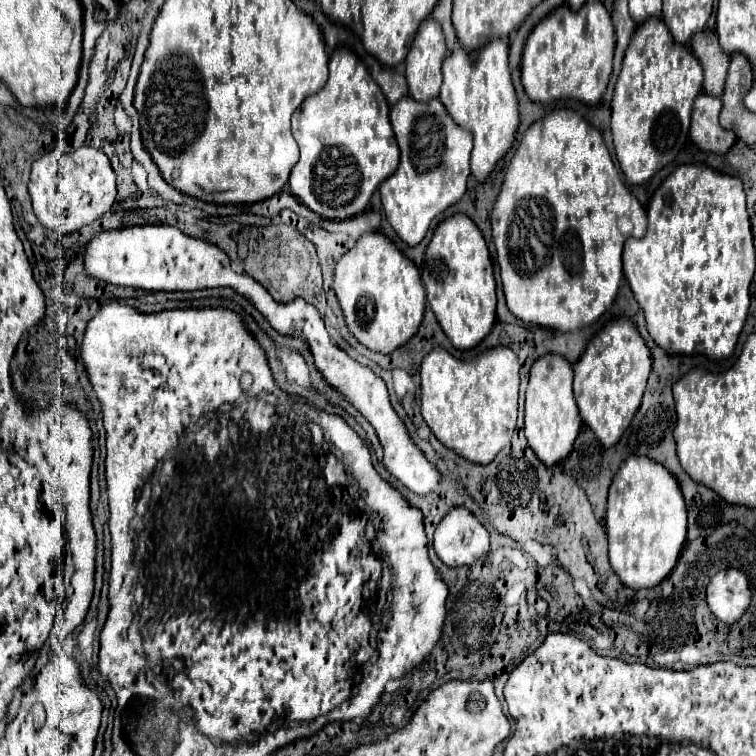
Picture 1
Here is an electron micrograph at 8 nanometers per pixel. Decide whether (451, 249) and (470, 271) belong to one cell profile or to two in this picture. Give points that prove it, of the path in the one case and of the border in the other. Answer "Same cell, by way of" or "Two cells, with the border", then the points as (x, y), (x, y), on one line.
Same cell, by way of (461, 259)

